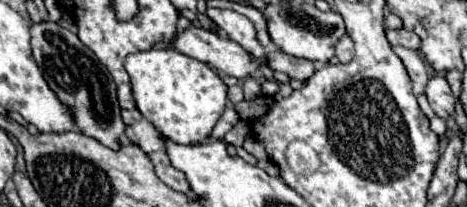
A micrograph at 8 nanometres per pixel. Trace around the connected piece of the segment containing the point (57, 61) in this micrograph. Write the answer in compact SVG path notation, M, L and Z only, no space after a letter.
M51 21L31 25L31 45L33 57L47 85L57 95L57 99L65 107L69 107L75 127L85 137L91 137L105 147L117 151L123 145L125 123L121 119L121 109L117 103L117 85L105 65L101 65L97 55L89 47L81 45L77 35Z

